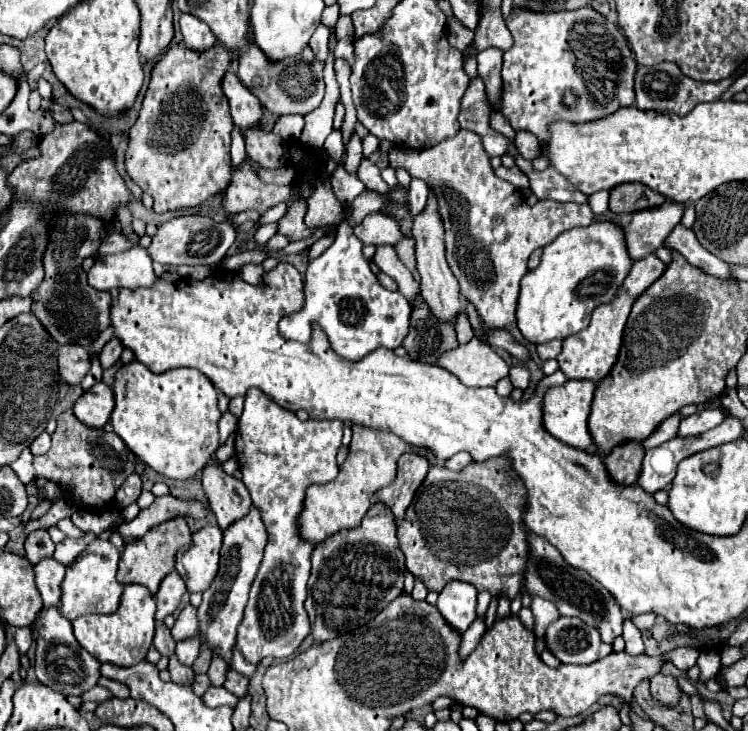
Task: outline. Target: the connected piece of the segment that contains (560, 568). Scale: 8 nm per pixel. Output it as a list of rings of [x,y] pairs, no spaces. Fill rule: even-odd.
[[[528,532],[528,544],[530,554],[524,570],[524,590],[528,594],[536,594],[540,598],[554,602],[560,610],[560,616],[578,616],[588,626],[598,626],[602,640],[606,644],[612,644],[614,638],[622,634],[622,622],[624,622],[624,614],[616,604],[614,596],[604,586],[600,586],[600,582],[596,582],[590,574],[566,564],[560,552],[548,540]]]

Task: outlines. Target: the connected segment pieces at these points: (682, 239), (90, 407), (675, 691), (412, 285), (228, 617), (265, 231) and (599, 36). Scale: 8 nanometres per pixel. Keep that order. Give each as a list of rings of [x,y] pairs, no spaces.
[[[678,224],[672,230],[672,234],[666,238],[664,246],[678,250],[692,266],[702,268],[708,274],[714,274],[714,276],[726,278],[726,280],[732,278],[732,274],[728,270],[728,264],[724,260],[716,258],[714,254],[710,254],[708,250],[704,250],[704,246],[698,242],[696,234],[690,228],[682,226],[682,224]]]
[[[98,382],[92,390],[86,390],[74,404],[74,416],[92,428],[104,428],[114,408],[112,388]]]
[[[656,674],[650,680],[650,690],[652,690],[652,696],[662,704],[676,704],[680,698],[680,686],[674,676]]]
[[[380,246],[376,250],[376,256],[374,256],[374,262],[378,264],[378,268],[388,274],[396,284],[398,284],[398,290],[408,298],[412,300],[412,296],[420,290],[418,284],[414,282],[410,270],[398,260],[396,256],[396,250],[392,246]]]
[[[252,506],[244,518],[240,518],[238,522],[234,522],[232,526],[228,526],[224,530],[218,576],[214,578],[212,586],[204,592],[202,604],[198,606],[198,632],[192,638],[184,638],[184,640],[176,642],[176,656],[178,656],[180,664],[184,664],[184,666],[194,664],[194,660],[200,656],[202,644],[206,644],[212,654],[222,658],[228,664],[226,690],[232,692],[236,698],[244,698],[248,694],[248,678],[238,674],[230,666],[232,650],[234,650],[234,642],[236,642],[236,628],[242,620],[242,612],[248,602],[248,592],[256,578],[256,570],[260,568],[266,542],[268,542],[268,534],[264,530],[264,522],[262,522],[260,510],[256,510],[256,506]]]
[[[271,223],[260,226],[255,233],[255,241],[259,244],[265,244],[277,233],[277,224]]]
[[[584,6],[574,12],[518,12],[508,20],[508,30],[514,36],[514,46],[504,52],[502,66],[502,114],[514,130],[528,130],[544,142],[548,138],[548,124],[552,120],[590,122],[604,118],[618,108],[634,104],[634,74],[636,60],[628,48],[618,24],[608,22],[592,6]]]

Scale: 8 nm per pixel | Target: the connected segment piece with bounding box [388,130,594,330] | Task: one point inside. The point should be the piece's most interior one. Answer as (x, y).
(490, 230)

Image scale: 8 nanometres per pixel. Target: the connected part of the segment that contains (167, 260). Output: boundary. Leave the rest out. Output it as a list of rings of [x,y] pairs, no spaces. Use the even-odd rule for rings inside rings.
[[[178,216],[172,218],[168,222],[164,222],[156,236],[152,238],[152,246],[148,248],[148,254],[152,260],[160,262],[160,264],[208,264],[214,266],[218,264],[228,248],[234,244],[236,240],[236,230],[230,224],[220,224],[214,222],[210,216]]]

